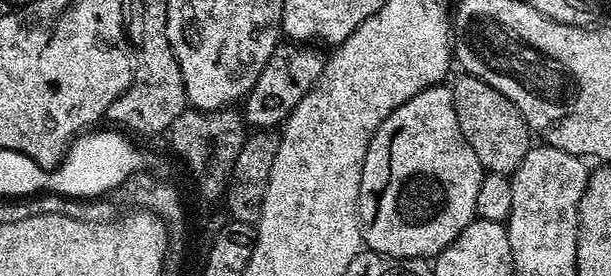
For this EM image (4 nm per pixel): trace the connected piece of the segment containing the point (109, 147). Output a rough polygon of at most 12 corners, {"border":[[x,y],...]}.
{"border":[[117,129],[82,133],[33,195],[106,196],[150,153]]}

